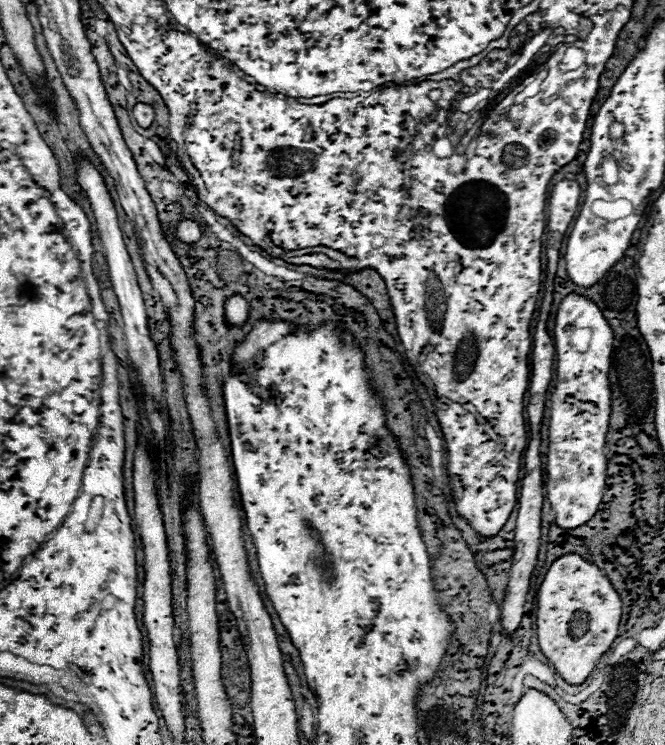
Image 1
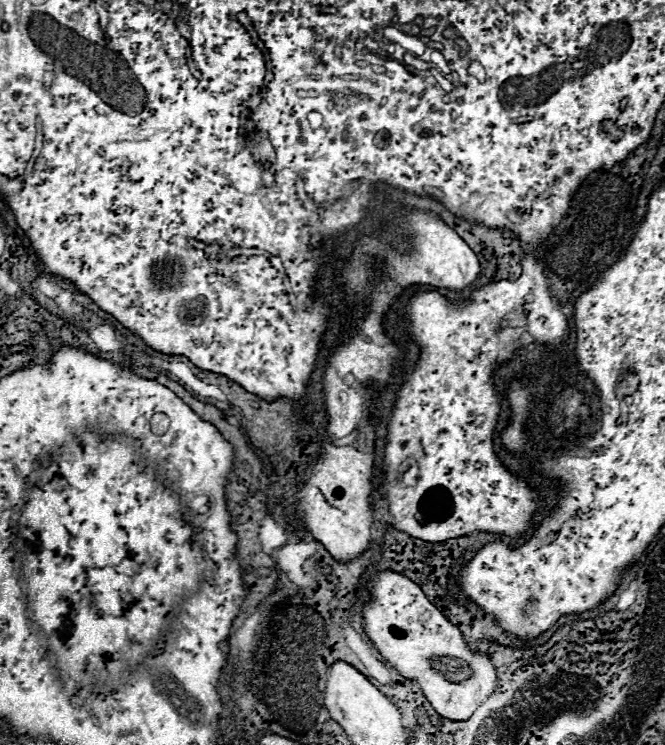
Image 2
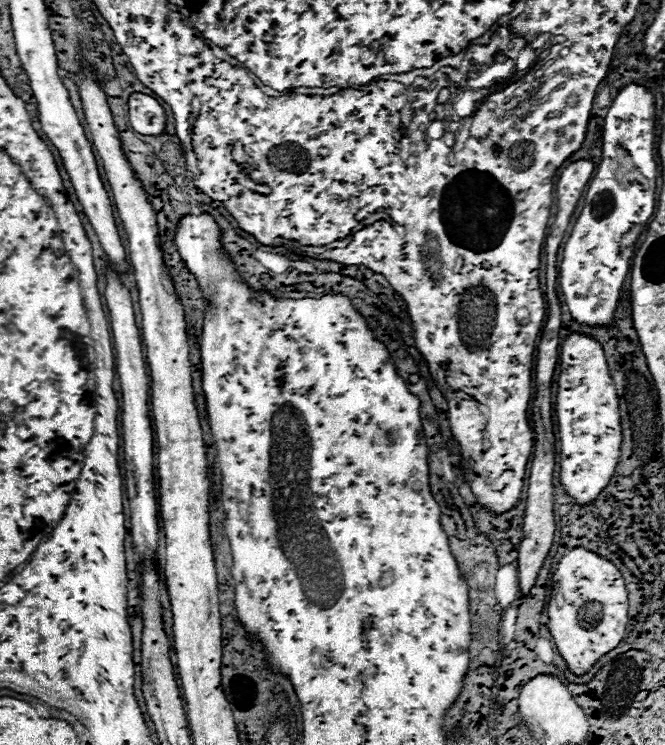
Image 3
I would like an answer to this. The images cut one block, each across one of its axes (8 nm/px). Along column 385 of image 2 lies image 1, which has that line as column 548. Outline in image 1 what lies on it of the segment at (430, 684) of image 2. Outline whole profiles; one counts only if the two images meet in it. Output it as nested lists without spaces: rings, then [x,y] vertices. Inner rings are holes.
[[[570,552],[556,558],[550,566],[538,592],[536,616],[544,656],[568,684],[582,684],[618,636],[622,600],[610,578],[596,564]]]

